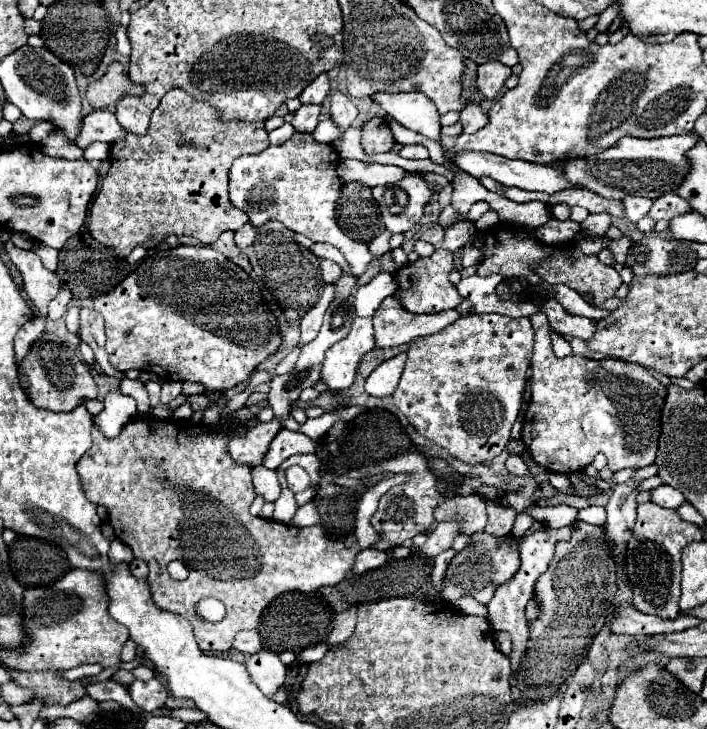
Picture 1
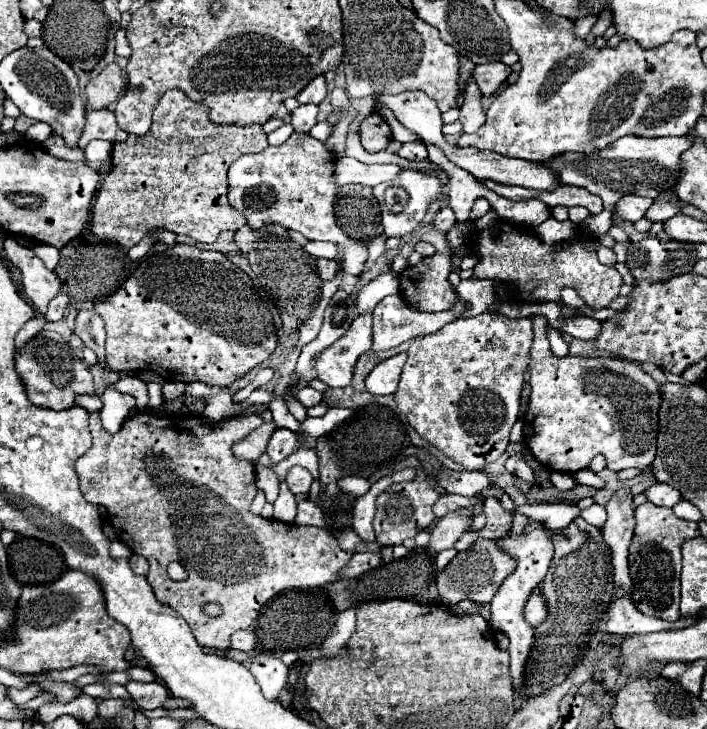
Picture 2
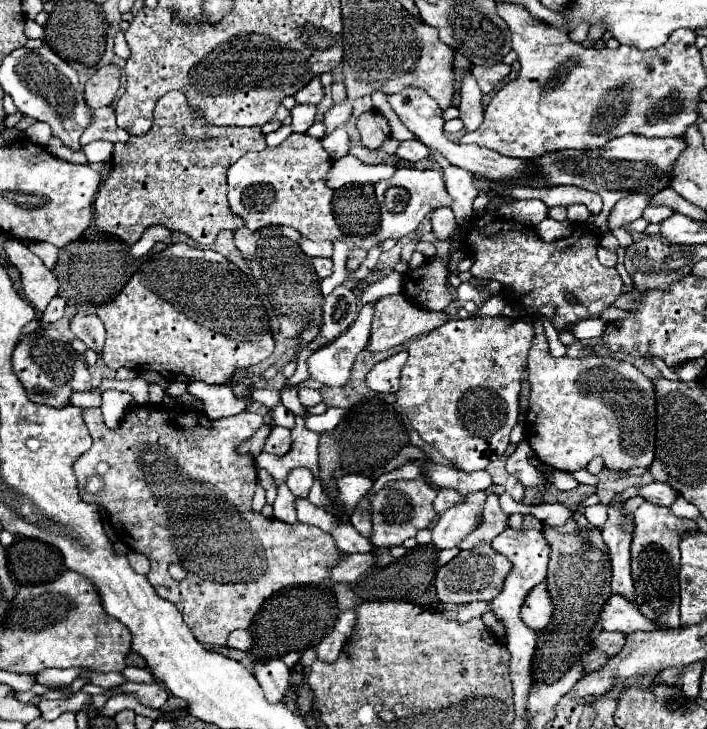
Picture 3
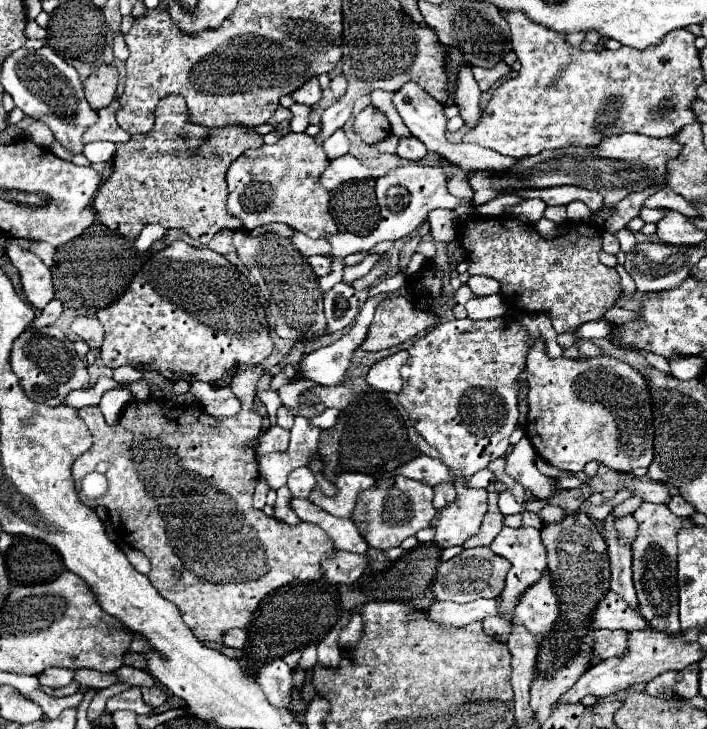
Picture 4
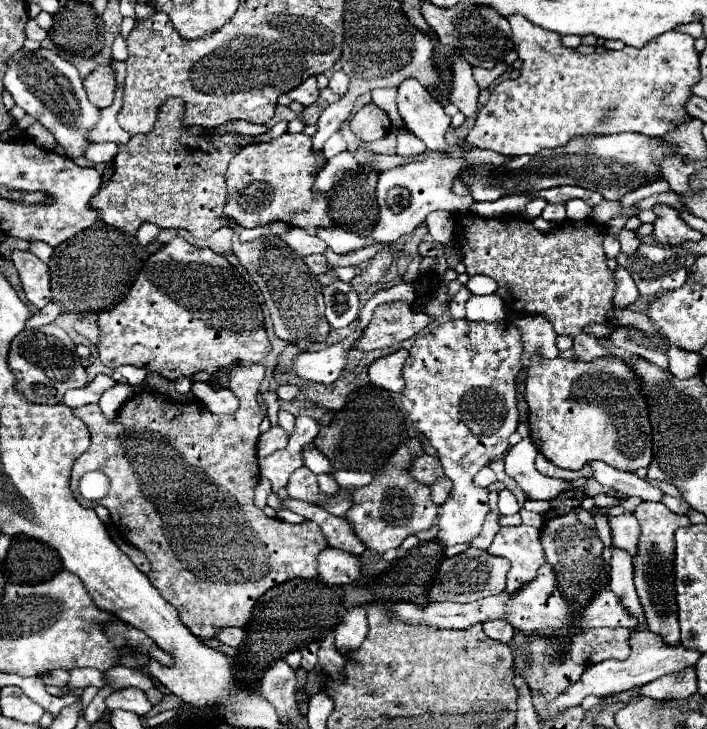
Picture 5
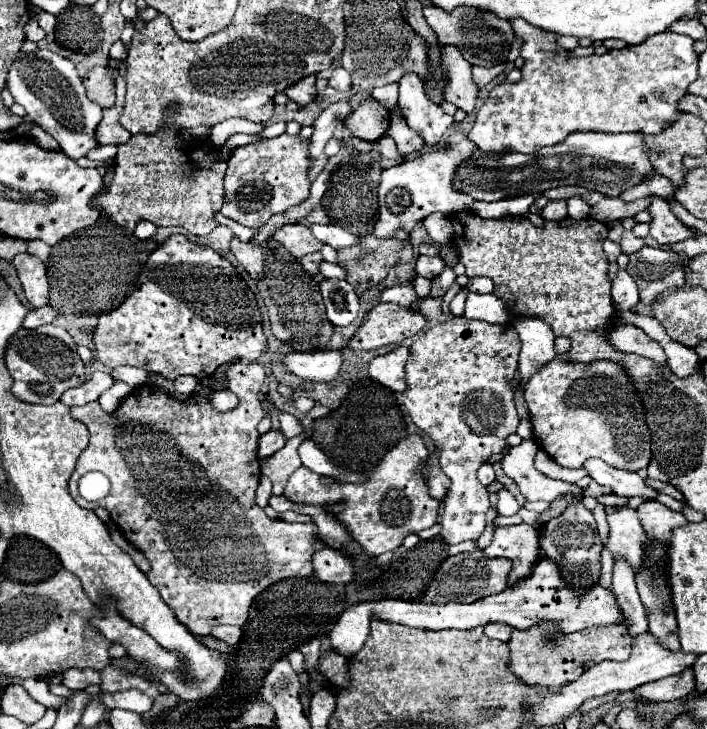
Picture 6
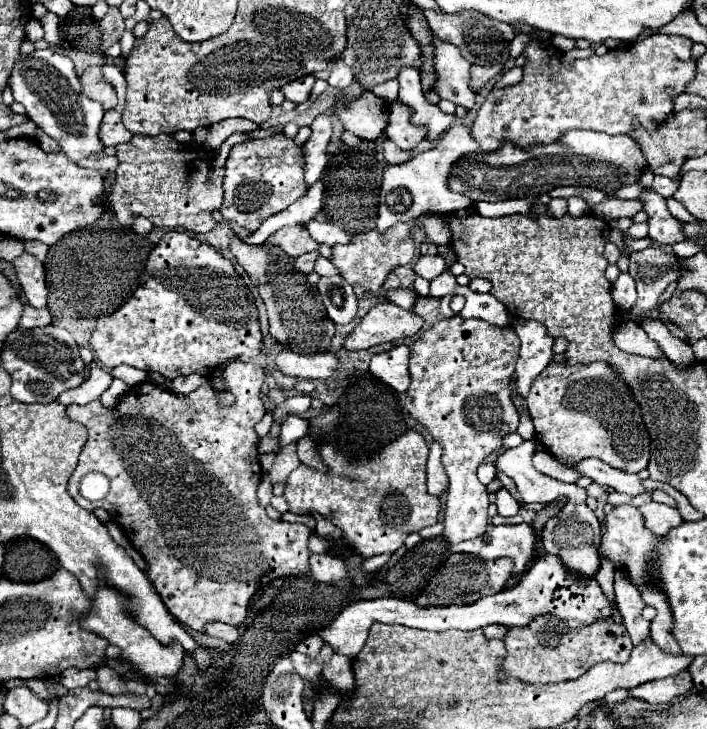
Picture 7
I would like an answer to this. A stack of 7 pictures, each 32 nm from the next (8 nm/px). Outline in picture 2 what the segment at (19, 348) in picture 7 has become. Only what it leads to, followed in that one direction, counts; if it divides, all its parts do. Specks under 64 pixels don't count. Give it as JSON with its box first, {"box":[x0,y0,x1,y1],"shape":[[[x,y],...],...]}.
{"box":[16,330,94,410],"shape":[[[42,330],[32,338],[22,354],[16,354],[16,372],[26,386],[26,394],[32,404],[52,410],[68,410],[74,406],[76,396],[94,394],[94,382],[88,364],[80,358],[76,350],[58,334]]]}

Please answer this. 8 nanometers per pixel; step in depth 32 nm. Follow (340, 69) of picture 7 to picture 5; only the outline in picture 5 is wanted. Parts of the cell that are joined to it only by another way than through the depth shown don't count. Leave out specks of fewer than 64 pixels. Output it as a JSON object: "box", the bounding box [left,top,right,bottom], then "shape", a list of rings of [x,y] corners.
{"box":[330,70,348,94],"shape":[[[342,70],[334,72],[334,76],[330,78],[330,88],[336,92],[336,94],[344,94],[348,90],[348,76],[344,76]]]}

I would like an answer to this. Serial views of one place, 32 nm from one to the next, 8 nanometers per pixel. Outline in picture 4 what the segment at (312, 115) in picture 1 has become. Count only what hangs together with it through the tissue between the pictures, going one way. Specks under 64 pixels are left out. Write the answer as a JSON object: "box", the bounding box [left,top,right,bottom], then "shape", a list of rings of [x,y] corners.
{"box":[290,103,312,132],"shape":[[[294,103],[290,110],[292,111],[292,120],[290,120],[290,130],[292,132],[304,132],[310,126],[310,114],[312,106]]]}

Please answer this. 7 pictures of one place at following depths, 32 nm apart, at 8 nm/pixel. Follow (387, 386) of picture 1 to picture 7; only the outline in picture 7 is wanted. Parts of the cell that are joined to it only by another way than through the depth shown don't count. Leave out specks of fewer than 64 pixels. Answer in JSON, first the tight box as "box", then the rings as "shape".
{"box":[370,344,410,392],"shape":[[[400,344],[388,352],[374,354],[370,360],[370,372],[396,392],[406,392],[408,390],[408,356],[410,350],[408,346]]]}

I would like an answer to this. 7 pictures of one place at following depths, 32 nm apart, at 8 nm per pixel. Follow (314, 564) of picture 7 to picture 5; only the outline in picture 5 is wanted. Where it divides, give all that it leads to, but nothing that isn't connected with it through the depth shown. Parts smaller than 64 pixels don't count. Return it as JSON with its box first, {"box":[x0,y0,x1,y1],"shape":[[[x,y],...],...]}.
{"box":[318,548,360,584],"shape":[[[328,548],[318,556],[320,578],[328,584],[352,584],[360,576],[360,556]]]}

